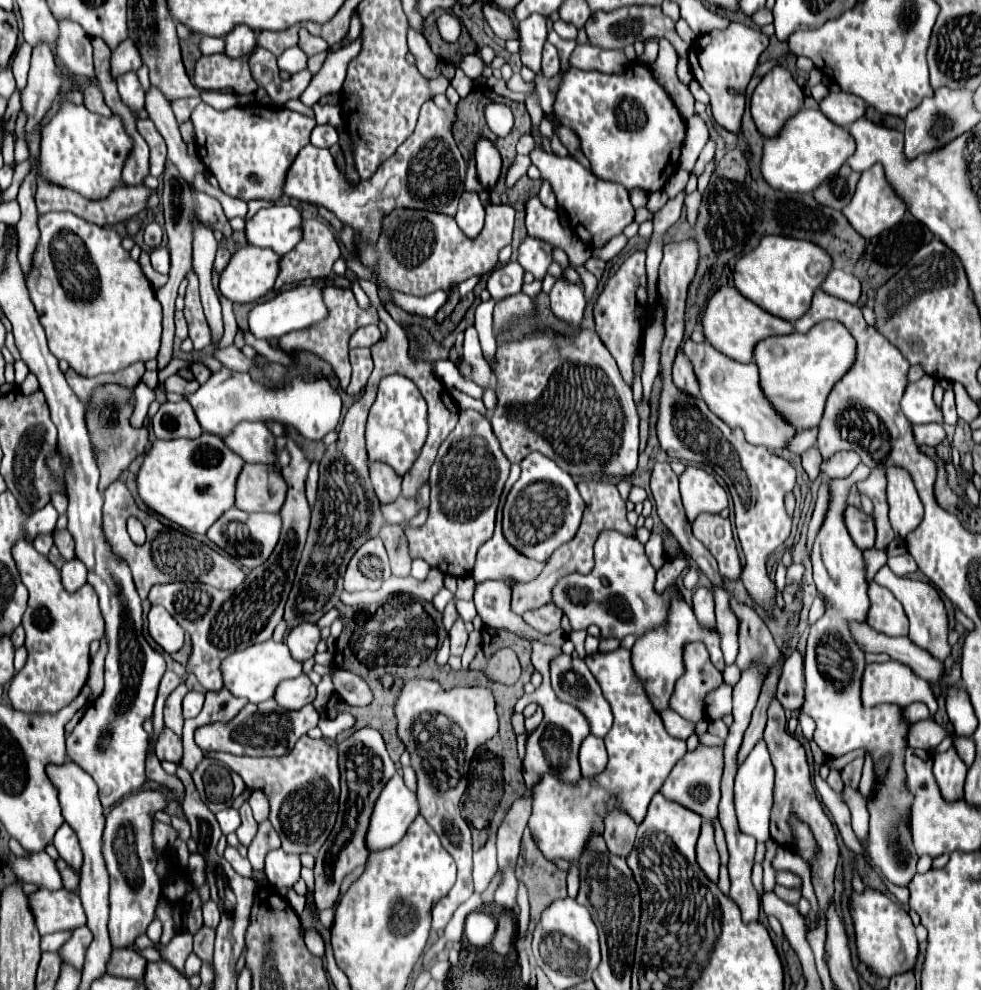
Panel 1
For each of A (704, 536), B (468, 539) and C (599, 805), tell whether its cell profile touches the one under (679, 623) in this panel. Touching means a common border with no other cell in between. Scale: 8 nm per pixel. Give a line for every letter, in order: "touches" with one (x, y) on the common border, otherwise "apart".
A: apart
B: apart
C: touches (641, 684)

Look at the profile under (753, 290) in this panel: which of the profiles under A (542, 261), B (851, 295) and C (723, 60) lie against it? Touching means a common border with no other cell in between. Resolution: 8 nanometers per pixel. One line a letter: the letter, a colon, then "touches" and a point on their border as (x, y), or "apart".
A: apart
B: touches (825, 278)
C: apart

